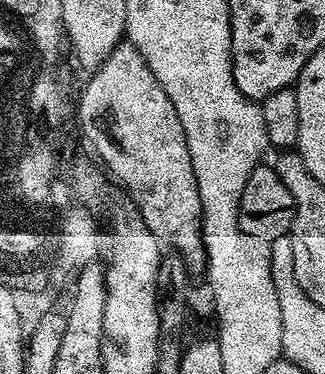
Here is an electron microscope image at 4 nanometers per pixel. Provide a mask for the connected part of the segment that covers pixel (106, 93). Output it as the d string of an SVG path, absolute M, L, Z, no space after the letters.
M128 40L118 43L111 56L107 56L107 60L103 60L100 68L92 71L88 78L89 83L77 102L77 122L81 125L82 136L101 157L100 165L106 171L109 169L125 185L129 193L128 201L136 206L143 224L147 224L150 232L166 247L174 246L172 249L188 273L202 275L205 271L206 250L201 239L201 201L187 152L183 124L179 124L179 112L175 112L175 104L171 104L167 92L163 92L159 80L155 80L155 72L147 68L147 60L143 60L141 53Z

